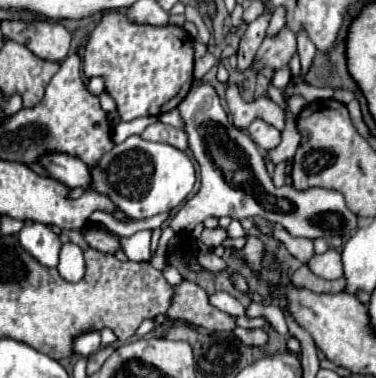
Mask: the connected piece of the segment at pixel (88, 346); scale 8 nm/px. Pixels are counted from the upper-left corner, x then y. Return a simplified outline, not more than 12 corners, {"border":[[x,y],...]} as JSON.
{"border":[[97,331],[75,339],[75,353],[89,357],[101,349]]}

